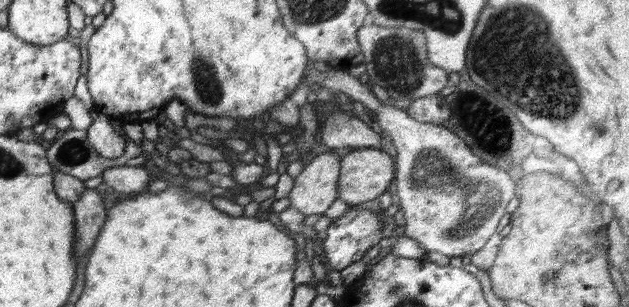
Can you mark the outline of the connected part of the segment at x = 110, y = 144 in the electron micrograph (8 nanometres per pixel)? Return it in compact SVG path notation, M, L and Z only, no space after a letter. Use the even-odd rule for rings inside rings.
M98 113L97 118L86 129L87 137L95 151L107 159L115 159L125 151L125 140L119 136L113 126L111 118Z

